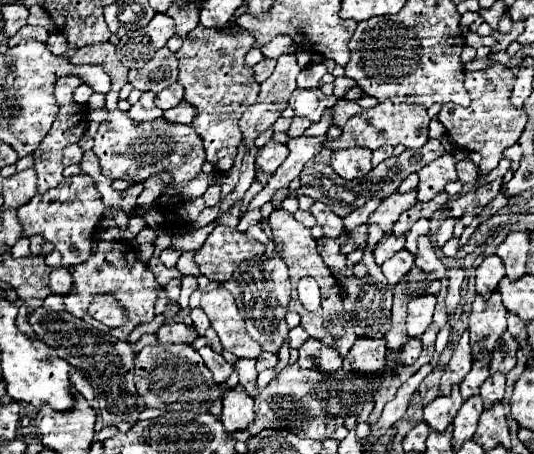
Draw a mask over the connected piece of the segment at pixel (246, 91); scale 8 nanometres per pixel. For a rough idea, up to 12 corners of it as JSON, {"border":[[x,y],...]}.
{"border":[[202,25],[176,53],[192,127],[216,171],[260,91],[254,37]]}

